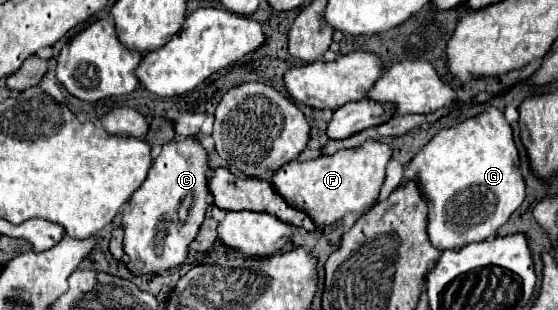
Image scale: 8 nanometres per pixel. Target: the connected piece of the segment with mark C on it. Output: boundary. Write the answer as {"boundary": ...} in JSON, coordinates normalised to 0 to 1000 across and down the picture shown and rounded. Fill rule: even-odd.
{"boundary":[[[332,442],[296,461],[263,577],[220,668],[228,861],[238,881],[285,881],[324,855],[335,829],[339,784],[353,765],[367,706],[375,635],[375,500],[357,448]],[[324,648],[339,648],[339,687],[332,700],[324,700]]]}

